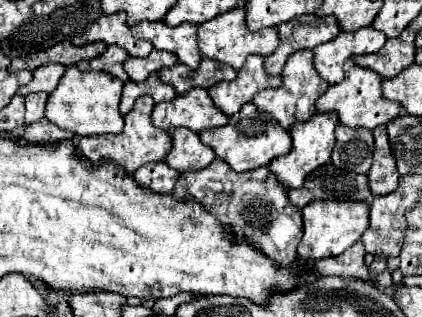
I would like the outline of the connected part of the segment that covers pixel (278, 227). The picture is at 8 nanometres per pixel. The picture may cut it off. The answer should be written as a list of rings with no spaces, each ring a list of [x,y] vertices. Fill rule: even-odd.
[[[214,160],[204,170],[180,174],[172,196],[176,196],[176,200],[192,198],[202,204],[204,210],[214,214],[222,226],[232,230],[234,242],[246,242],[260,248],[260,252],[274,260],[276,266],[288,268],[298,260],[296,246],[302,238],[302,210],[290,204],[288,192],[272,180],[266,166],[238,174],[228,170],[220,160]]]

